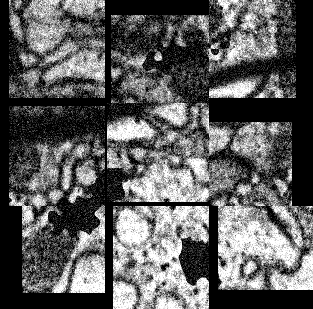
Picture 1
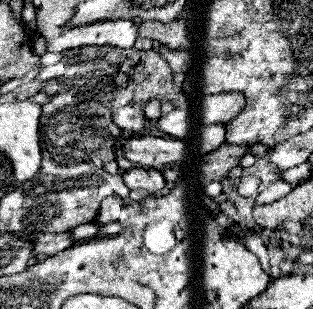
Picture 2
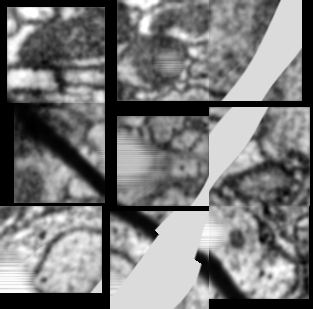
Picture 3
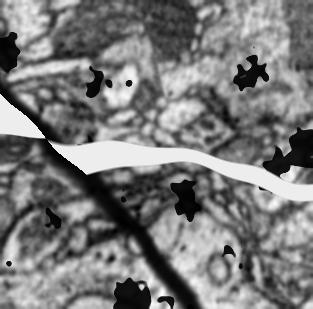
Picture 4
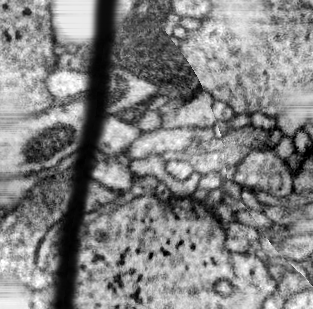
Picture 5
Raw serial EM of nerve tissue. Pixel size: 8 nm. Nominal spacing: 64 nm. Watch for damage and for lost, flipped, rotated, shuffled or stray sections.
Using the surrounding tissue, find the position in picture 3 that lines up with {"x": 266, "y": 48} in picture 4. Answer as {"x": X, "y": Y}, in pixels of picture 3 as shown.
{"x": 289, "y": 86}

